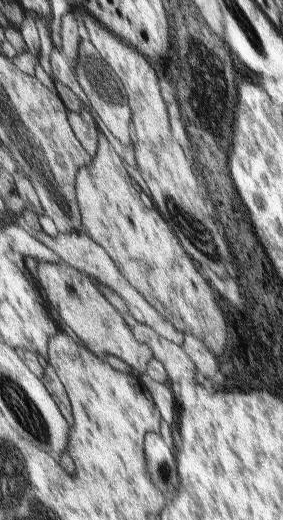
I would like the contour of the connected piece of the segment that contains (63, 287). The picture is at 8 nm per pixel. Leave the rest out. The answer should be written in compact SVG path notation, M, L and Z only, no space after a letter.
M64 260L59 264L41 261L39 272L41 272L39 280L45 288L48 300L52 302L53 307L58 308L68 328L77 334L77 338L80 338L94 355L100 359L105 355L114 355L141 373L147 370L149 361L154 358L149 346L141 344L133 336L121 314L95 288L95 281L90 276L69 266Z

